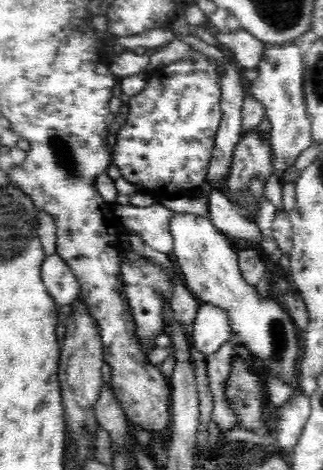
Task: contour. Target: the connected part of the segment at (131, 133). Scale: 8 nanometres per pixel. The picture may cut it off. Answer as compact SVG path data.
M193 51L193 55L189 59L183 59L183 61L177 61L177 63L169 64L167 69L159 69L160 79L156 81L148 81L147 87L141 90L137 95L131 97L131 99L125 103L129 110L126 117L125 125L120 127L118 134L116 135L116 142L114 147L111 148L112 163L119 167L121 172L120 177L124 177L129 183L132 183L134 187L139 187L141 191L147 191L147 193L153 193L153 195L179 195L179 191L185 191L185 189L191 189L191 187L197 187L201 185L201 181L206 179L207 165L212 161L213 145L215 145L215 137L217 129L221 123L221 90L222 86L219 85L219 73L217 73L217 65L213 63L213 59L205 57L203 53L199 51Z

